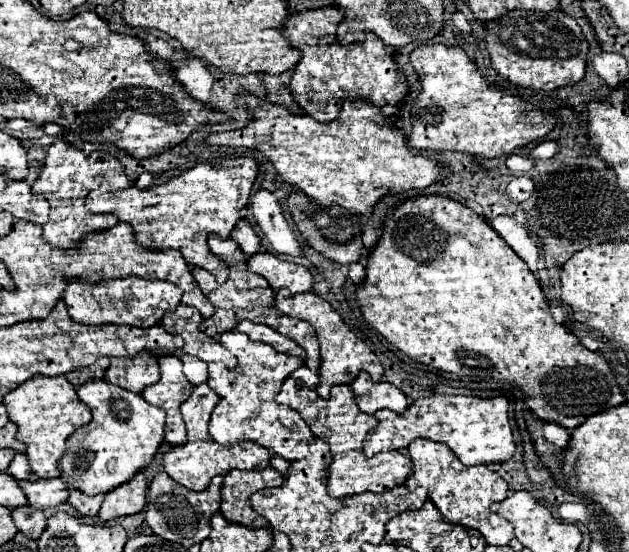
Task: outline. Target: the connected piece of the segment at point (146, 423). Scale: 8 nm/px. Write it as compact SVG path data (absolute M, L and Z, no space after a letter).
M105 379L87 381L75 391L93 413L93 419L67 439L65 453L59 461L61 477L69 487L75 487L83 493L107 493L115 485L129 481L133 473L151 463L157 447L163 441L165 413L163 409L149 405L139 393L111 385Z

